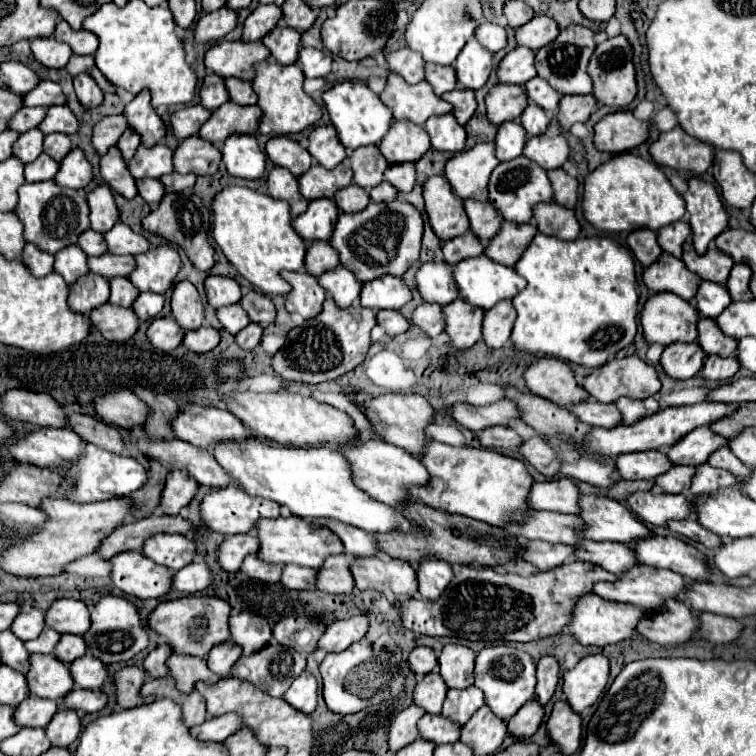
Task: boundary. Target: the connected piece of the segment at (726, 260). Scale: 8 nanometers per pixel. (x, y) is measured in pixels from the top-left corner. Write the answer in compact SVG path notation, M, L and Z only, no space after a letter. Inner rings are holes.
M692 238L684 242L682 260L688 266L688 270L696 272L702 280L710 280L716 284L726 284L730 270L734 266L732 256L728 256L726 252L720 252L718 248L710 248L706 254L698 254L692 246Z

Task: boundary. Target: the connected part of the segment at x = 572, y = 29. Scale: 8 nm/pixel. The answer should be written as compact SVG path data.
M570 24L568 28L560 30L558 38L548 46L542 46L536 52L536 70L538 76L548 80L560 94L590 94L592 92L592 78L588 76L588 60L594 52L594 32L580 24Z

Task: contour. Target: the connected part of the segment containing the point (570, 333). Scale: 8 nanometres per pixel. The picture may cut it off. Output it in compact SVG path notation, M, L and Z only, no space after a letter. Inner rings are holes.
M536 234L514 268L520 276L528 280L528 286L512 300L518 312L512 330L512 342L518 350L530 352L534 356L550 356L572 364L598 368L634 340L638 332L638 292L634 258L630 250L616 240L608 236L592 236L564 242L556 236Z

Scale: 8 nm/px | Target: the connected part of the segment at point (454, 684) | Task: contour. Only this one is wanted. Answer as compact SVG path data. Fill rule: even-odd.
M446 644L440 658L440 674L448 688L468 688L474 684L472 668L474 668L476 654L474 650L460 646L460 644Z

